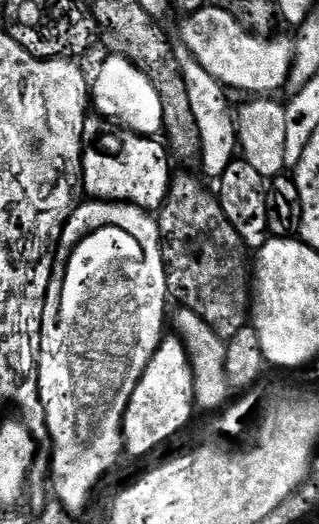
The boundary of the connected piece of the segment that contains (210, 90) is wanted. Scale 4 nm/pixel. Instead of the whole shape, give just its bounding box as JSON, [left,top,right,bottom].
[174,42,238,178]

